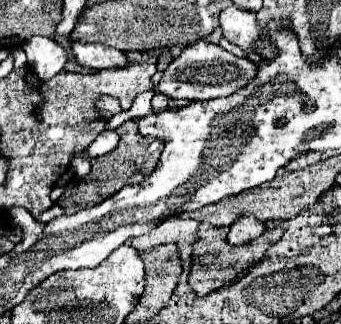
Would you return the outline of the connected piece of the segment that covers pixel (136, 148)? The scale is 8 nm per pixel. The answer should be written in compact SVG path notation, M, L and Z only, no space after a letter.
M138 120L124 122L122 126L116 128L116 134L120 136L118 146L104 156L90 158L90 164L92 164L90 174L82 176L82 178L72 178L66 184L64 194L58 198L58 204L66 210L66 214L74 214L74 212L80 212L84 208L92 208L92 206L104 202L106 198L114 196L120 188L124 188L128 184L140 184L156 168L156 162L160 158L160 152L164 148L164 144L156 138L142 136L138 132Z

